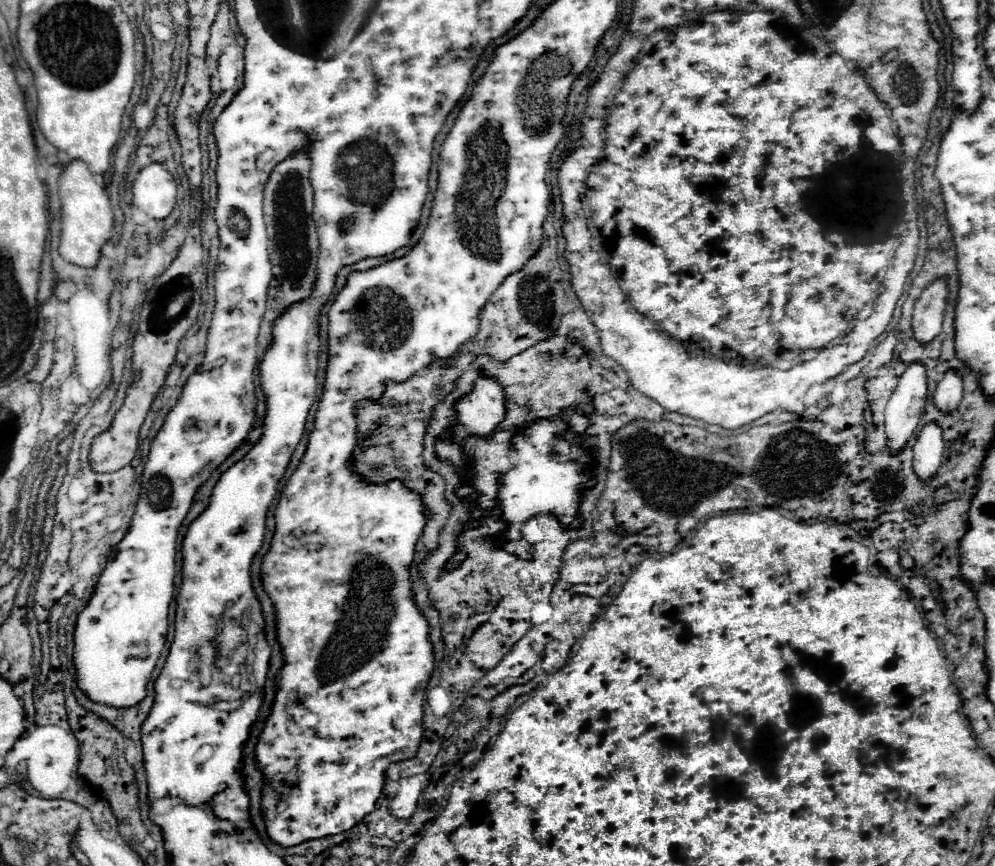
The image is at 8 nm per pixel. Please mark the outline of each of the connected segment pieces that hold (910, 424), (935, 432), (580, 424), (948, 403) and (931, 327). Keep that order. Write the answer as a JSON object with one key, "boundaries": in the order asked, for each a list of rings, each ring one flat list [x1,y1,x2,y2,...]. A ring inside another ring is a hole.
{"boundaries":[[[910,364,902,374,888,406,886,406,886,438,890,454,902,452,924,412,926,404,926,368,922,364]],[[926,424,920,434,916,436,914,444,914,472,920,480,932,478,942,462,944,452,944,440,942,430,936,424]],[[566,410,566,414,568,414,568,416,572,416,572,420,570,420,570,426,572,426,576,432,586,432,586,428,588,428,588,422,590,422,590,416,584,416,584,414,580,414,578,410]],[[948,370,934,392,934,406,940,412,954,412,962,400,962,380,954,370]],[[942,278,934,280,930,286,926,286,916,300,914,312,912,312,912,332,914,340,920,344,928,344,942,332,942,318,946,310,946,296,948,288]]]}

